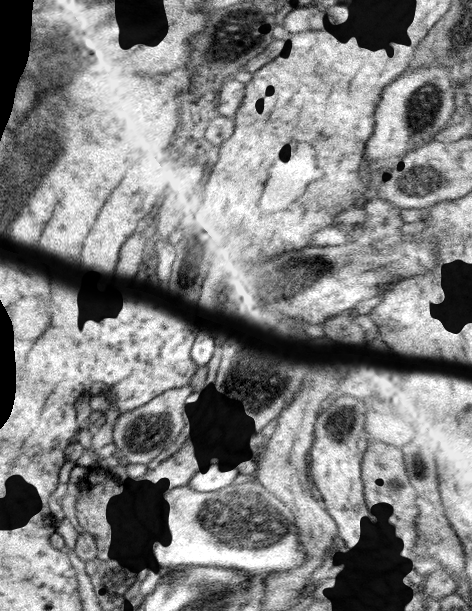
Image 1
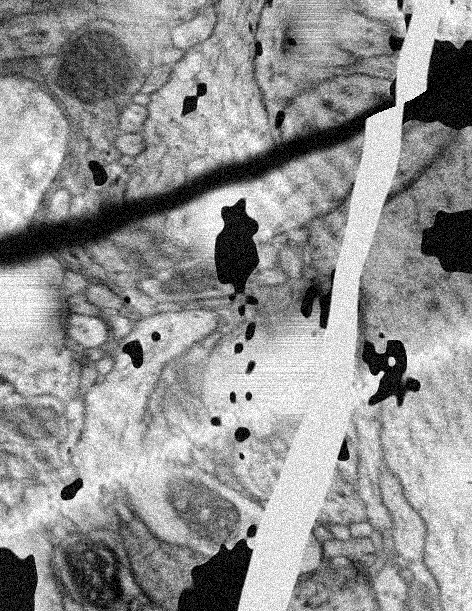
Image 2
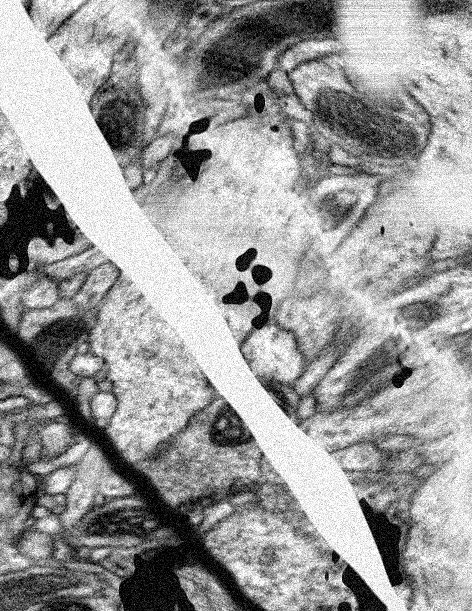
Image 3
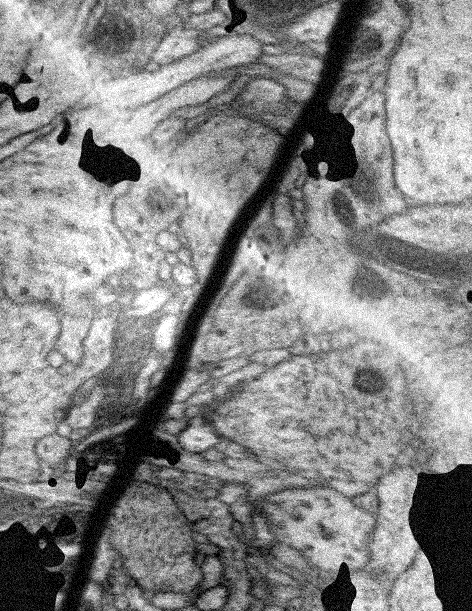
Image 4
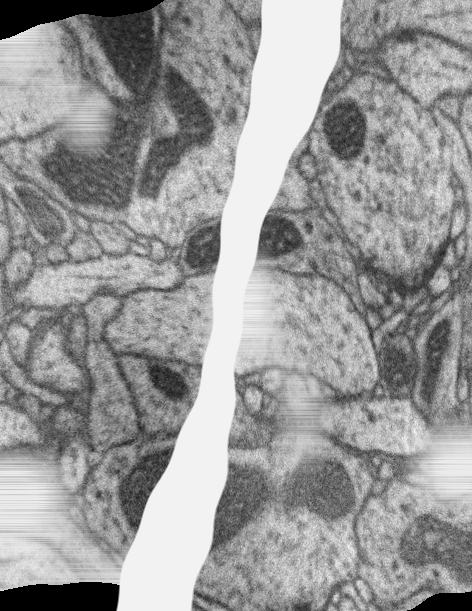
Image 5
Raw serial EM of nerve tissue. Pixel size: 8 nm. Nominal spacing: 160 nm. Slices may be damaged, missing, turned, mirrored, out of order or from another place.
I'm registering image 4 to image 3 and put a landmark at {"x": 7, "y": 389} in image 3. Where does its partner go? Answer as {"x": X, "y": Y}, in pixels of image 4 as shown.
{"x": 60, "y": 277}

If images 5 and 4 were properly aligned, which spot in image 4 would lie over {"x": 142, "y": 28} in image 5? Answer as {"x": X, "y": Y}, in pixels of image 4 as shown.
{"x": 468, "y": 273}

